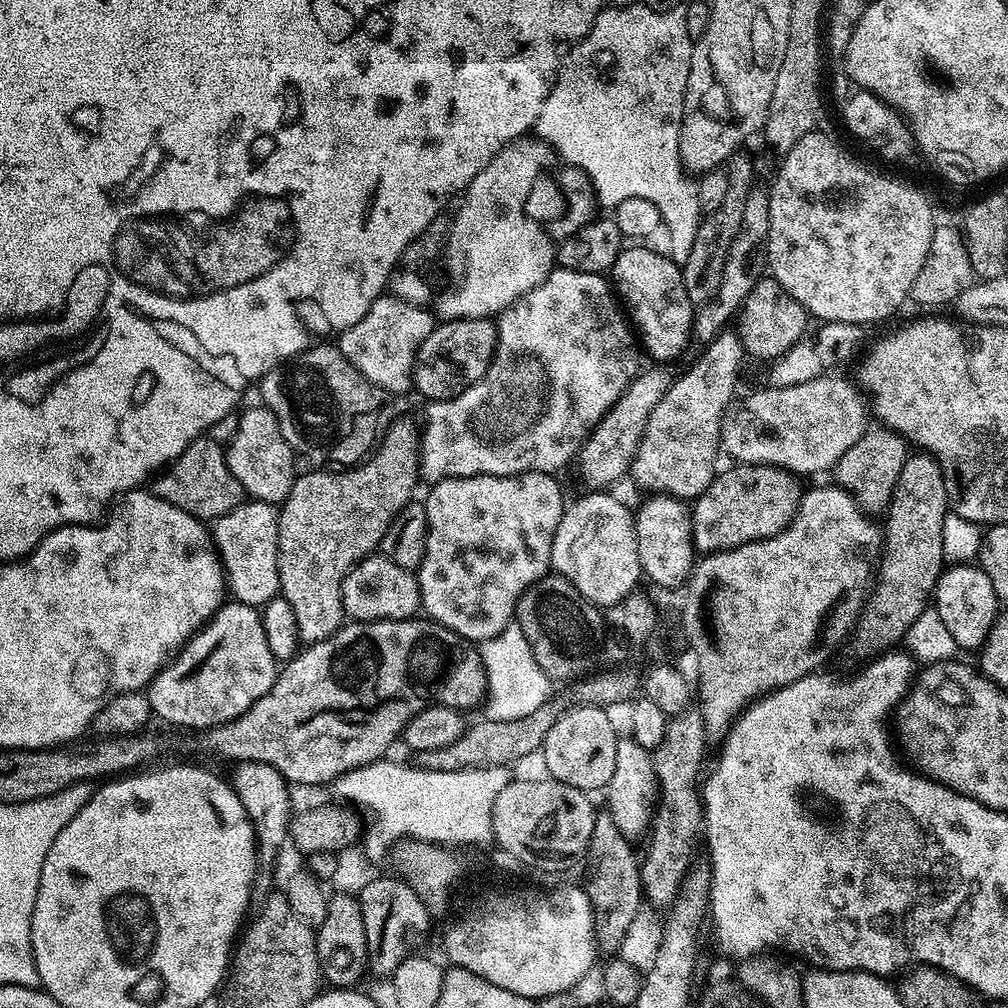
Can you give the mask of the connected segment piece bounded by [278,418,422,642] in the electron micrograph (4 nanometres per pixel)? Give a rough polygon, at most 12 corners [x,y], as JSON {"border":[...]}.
{"border":[[393,419],[279,505],[280,590],[300,639],[345,623],[342,586],[413,499],[422,436]]}

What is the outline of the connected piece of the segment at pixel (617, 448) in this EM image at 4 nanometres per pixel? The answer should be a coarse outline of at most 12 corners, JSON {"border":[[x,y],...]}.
{"border":[[637,375],[578,464],[596,490],[625,479],[666,380]]}

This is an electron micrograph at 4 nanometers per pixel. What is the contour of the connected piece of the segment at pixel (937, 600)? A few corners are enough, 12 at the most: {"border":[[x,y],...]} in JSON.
{"border":[[979,566],[940,573],[934,608],[957,649],[983,649],[998,601]]}

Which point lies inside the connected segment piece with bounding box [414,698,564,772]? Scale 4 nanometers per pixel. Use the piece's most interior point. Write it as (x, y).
(493, 743)

